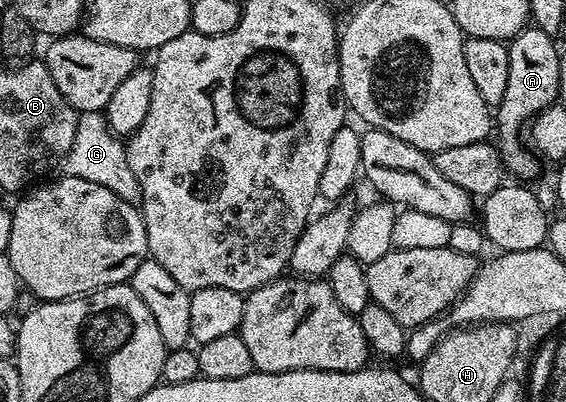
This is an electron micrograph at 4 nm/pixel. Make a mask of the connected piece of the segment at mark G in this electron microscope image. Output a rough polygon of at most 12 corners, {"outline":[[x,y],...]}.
{"outline":[[82,112],[64,159],[71,178],[92,180],[138,206],[136,172],[105,113]]}

